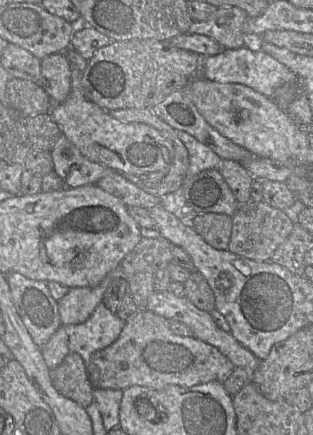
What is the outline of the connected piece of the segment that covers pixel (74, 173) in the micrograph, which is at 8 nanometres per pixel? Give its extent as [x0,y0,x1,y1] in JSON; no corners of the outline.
[51,136,115,187]

